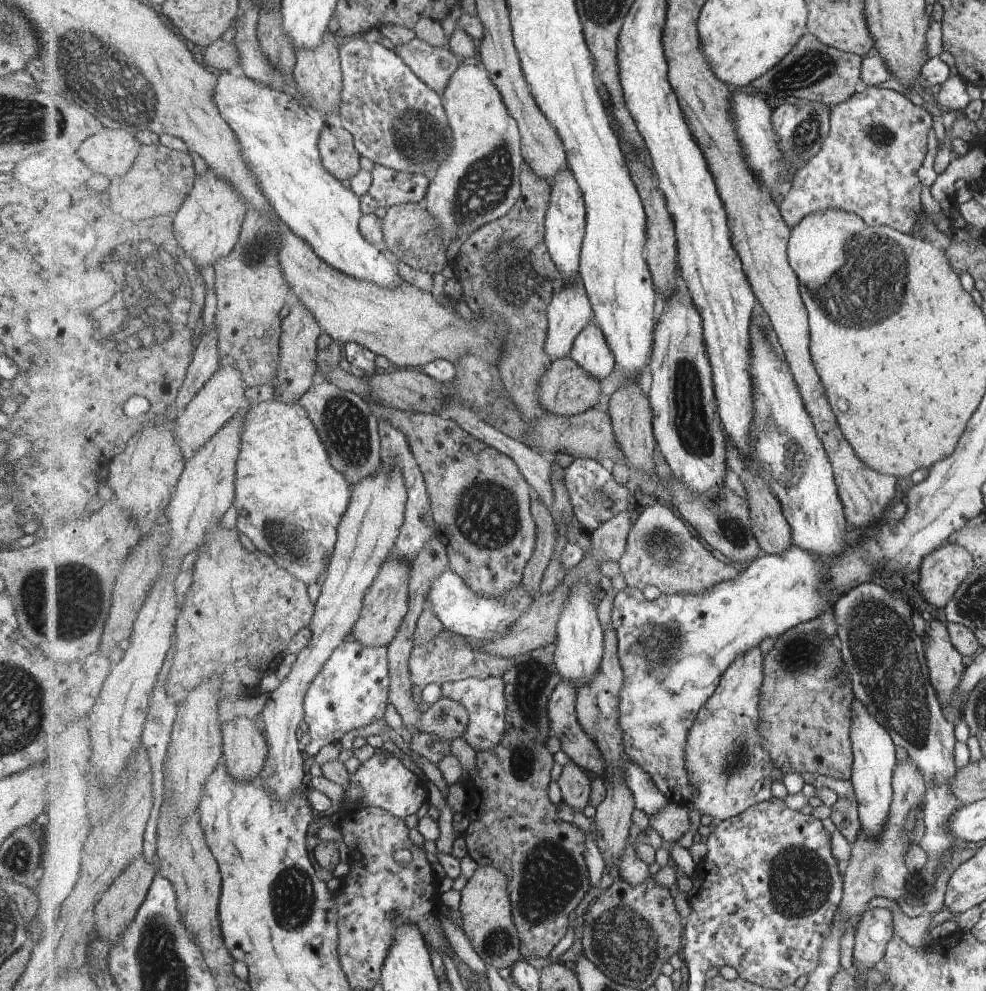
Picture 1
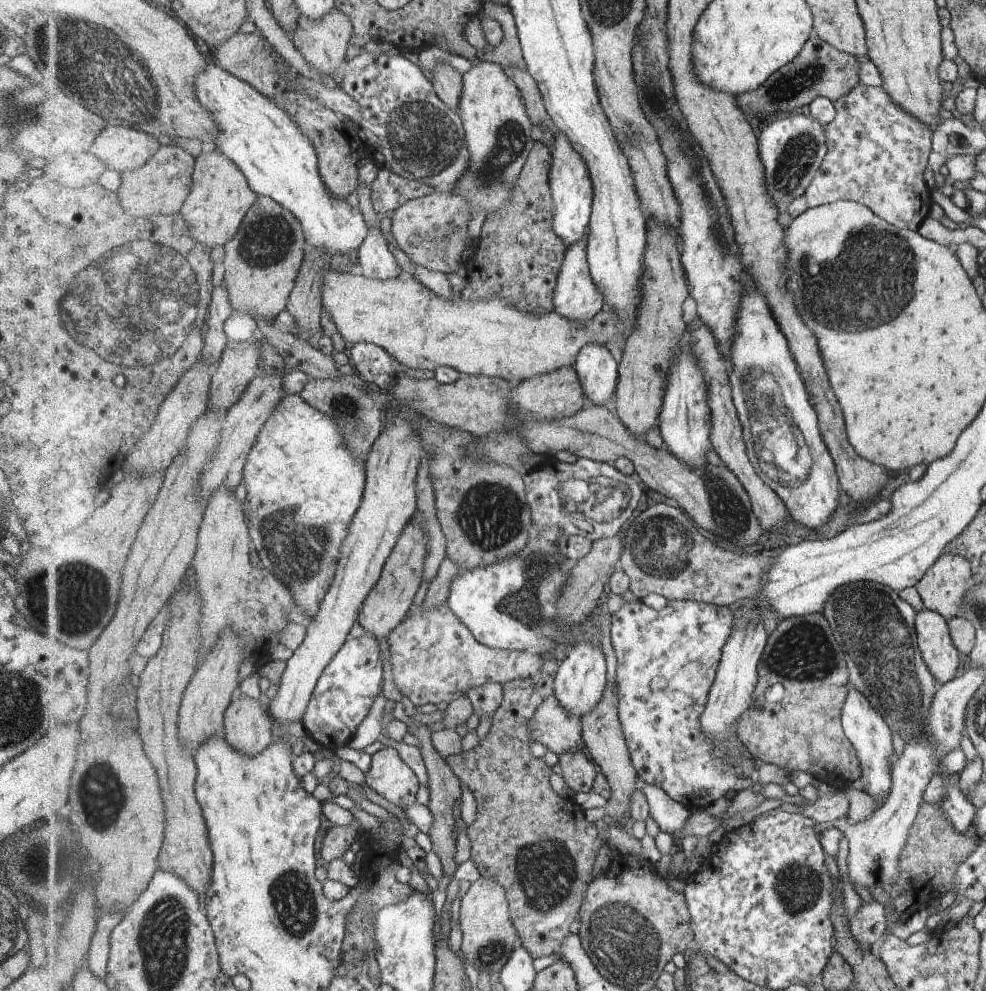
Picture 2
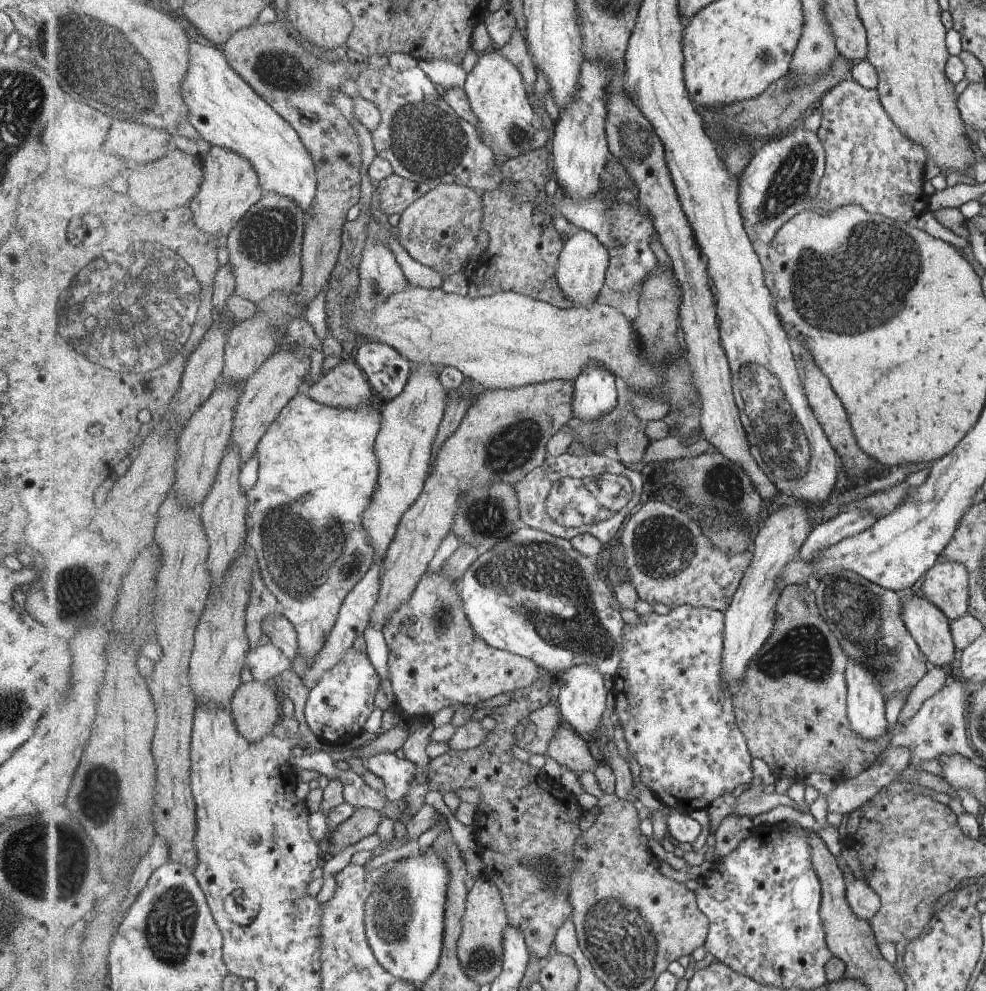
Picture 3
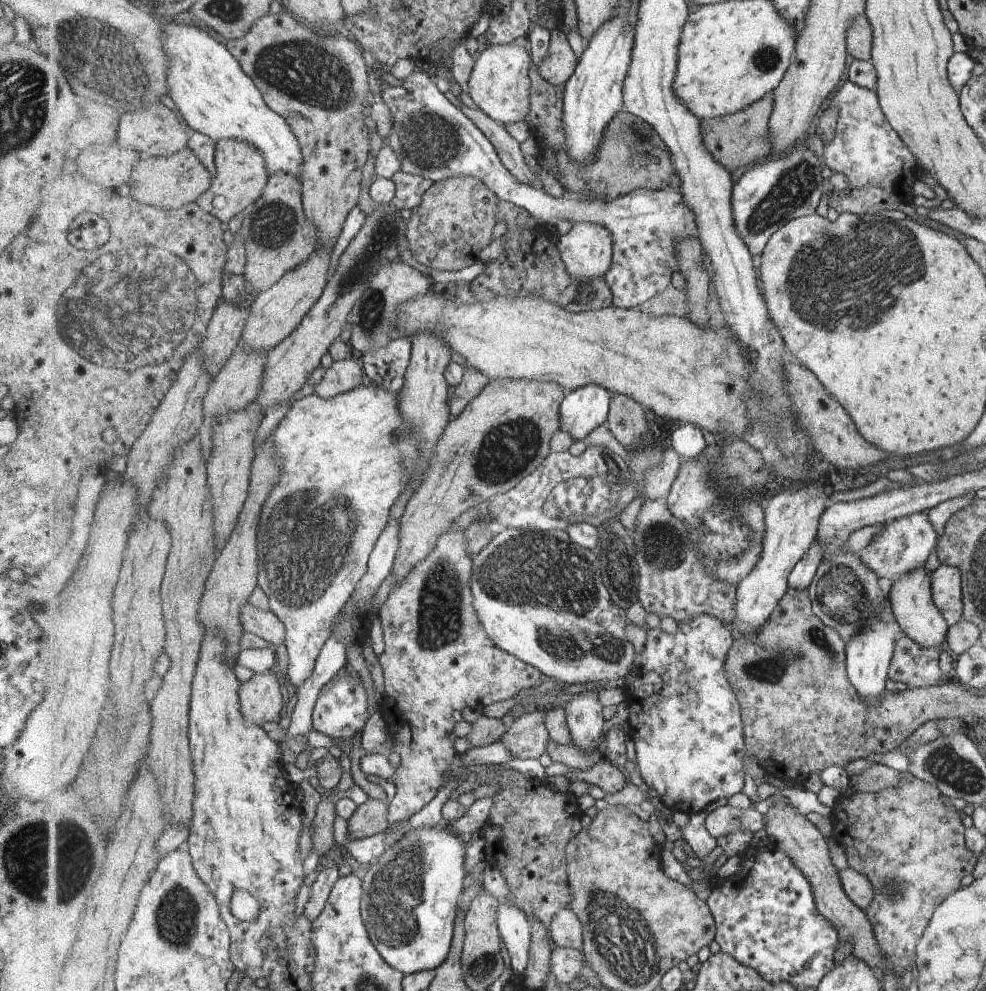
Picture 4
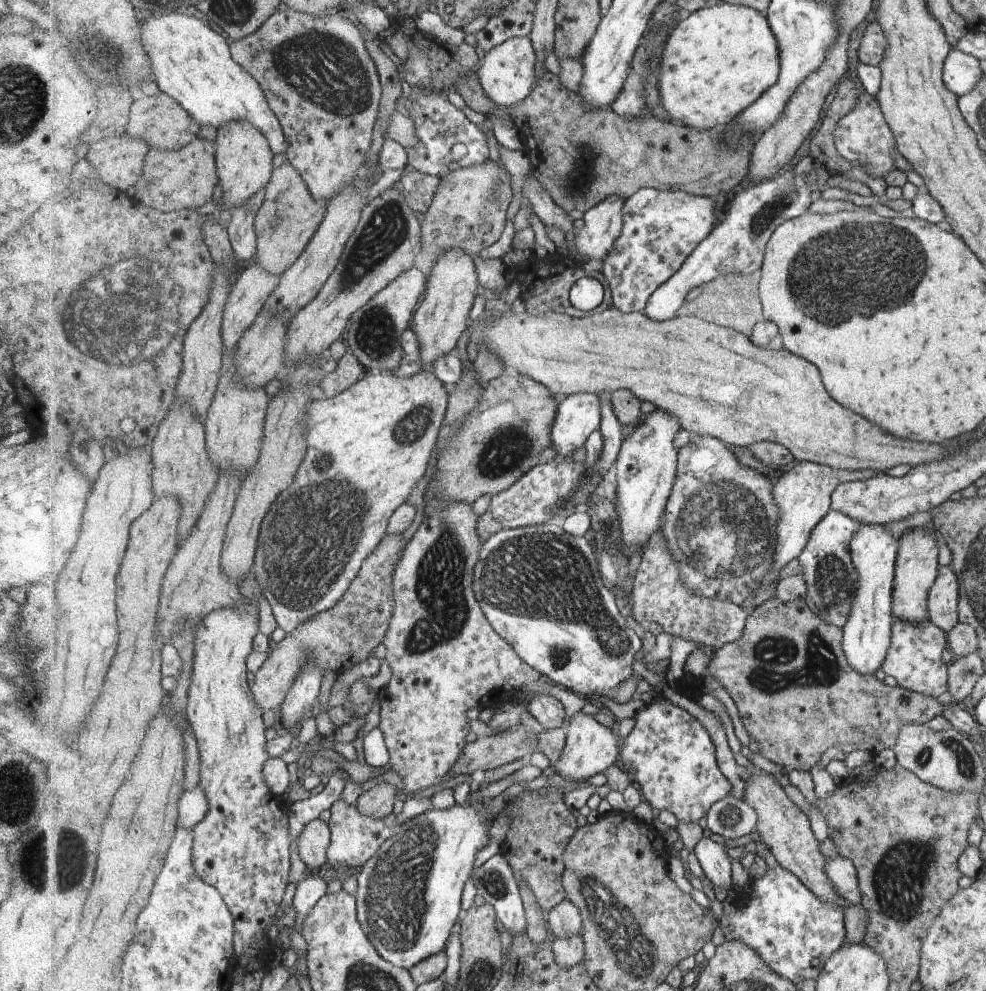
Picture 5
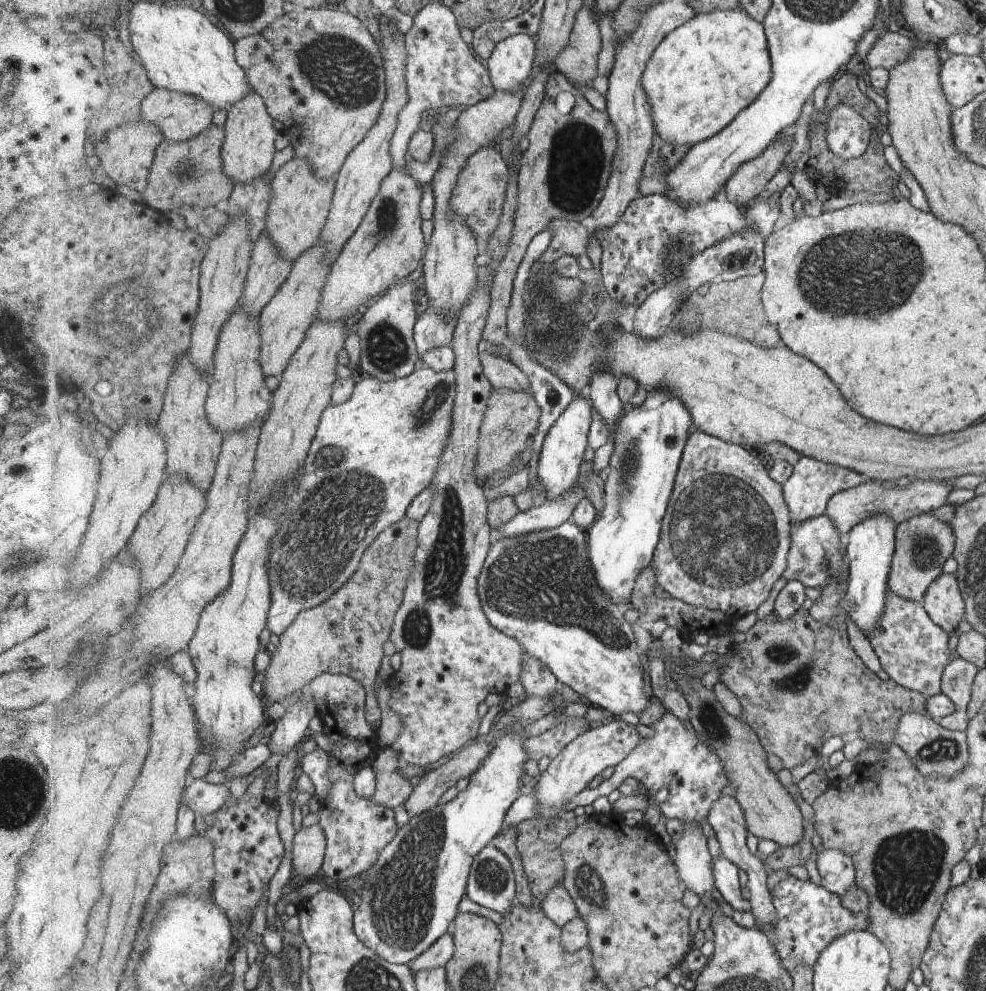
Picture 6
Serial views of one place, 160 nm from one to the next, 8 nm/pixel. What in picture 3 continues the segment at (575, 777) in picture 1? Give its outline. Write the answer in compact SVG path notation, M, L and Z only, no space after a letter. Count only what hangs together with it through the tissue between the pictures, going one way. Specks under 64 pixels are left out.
M566 723L557 730L546 756L569 768L575 776L594 772L600 760L588 738L583 738Z

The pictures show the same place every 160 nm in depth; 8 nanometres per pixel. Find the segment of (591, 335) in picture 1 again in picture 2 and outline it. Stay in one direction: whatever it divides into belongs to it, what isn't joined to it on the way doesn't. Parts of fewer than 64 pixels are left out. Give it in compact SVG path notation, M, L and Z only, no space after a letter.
M586 345L580 354L575 371L585 390L587 402L592 405L607 404L618 390L620 364L602 345Z

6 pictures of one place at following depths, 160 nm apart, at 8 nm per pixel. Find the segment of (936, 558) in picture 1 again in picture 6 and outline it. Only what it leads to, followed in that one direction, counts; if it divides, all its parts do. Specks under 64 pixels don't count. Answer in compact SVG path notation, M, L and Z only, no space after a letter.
M954 573L938 576L922 596L923 608L939 628L953 633L963 616L963 599L959 596Z

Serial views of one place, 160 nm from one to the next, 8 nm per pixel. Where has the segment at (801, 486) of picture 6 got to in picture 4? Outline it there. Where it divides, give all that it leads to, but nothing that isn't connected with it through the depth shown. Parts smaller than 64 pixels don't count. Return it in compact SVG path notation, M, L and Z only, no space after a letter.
M810 481L803 488L780 491L768 500L767 536L763 538L762 560L755 571L738 587L738 604L735 606L733 632L736 636L755 636L759 628L771 620L779 602L787 595L789 580L795 566L810 552L818 540L818 529L823 514L830 508L827 498L829 487L820 487Z

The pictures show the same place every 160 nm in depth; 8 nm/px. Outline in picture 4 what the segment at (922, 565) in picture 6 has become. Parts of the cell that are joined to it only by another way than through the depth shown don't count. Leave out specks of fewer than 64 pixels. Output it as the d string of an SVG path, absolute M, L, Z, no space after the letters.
M923 567L915 568L913 572L907 572L901 580L893 582L889 600L892 614L898 621L899 628L915 644L927 648L927 646L939 646L943 642L945 630L947 630L946 620L933 602L933 594L930 593L930 573Z

